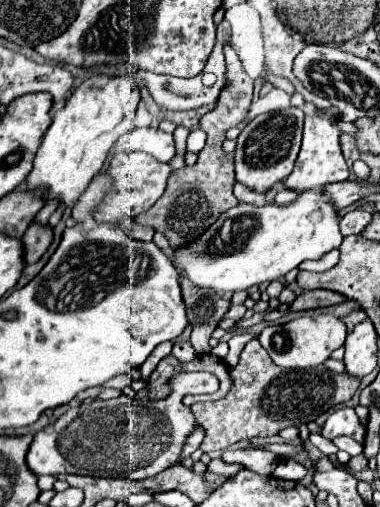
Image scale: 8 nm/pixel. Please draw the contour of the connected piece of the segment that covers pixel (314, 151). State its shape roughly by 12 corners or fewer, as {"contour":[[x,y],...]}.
{"contour":[[306,117],[294,171],[282,181],[296,193],[350,177],[340,131]]}

